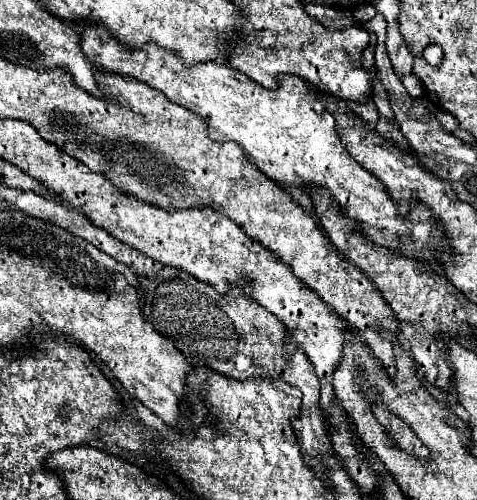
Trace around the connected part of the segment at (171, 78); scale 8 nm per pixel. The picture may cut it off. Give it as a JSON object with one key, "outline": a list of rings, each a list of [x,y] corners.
{"outline":[[[93,22],[77,24],[81,24],[81,50],[95,66],[145,82],[161,90],[173,104],[199,114],[207,124],[211,140],[237,142],[245,156],[253,160],[263,174],[283,186],[325,188],[341,204],[345,216],[359,222],[363,234],[375,244],[385,246],[391,252],[417,258],[443,274],[437,258],[439,246],[445,244],[441,226],[433,222],[431,212],[423,206],[417,206],[407,218],[399,218],[397,206],[389,200],[385,186],[371,172],[357,166],[357,162],[349,156],[337,134],[335,118],[323,108],[303,78],[279,74],[277,90],[267,90],[221,60],[185,66],[177,54],[157,46],[155,42],[133,48],[121,44],[103,26]]]}

